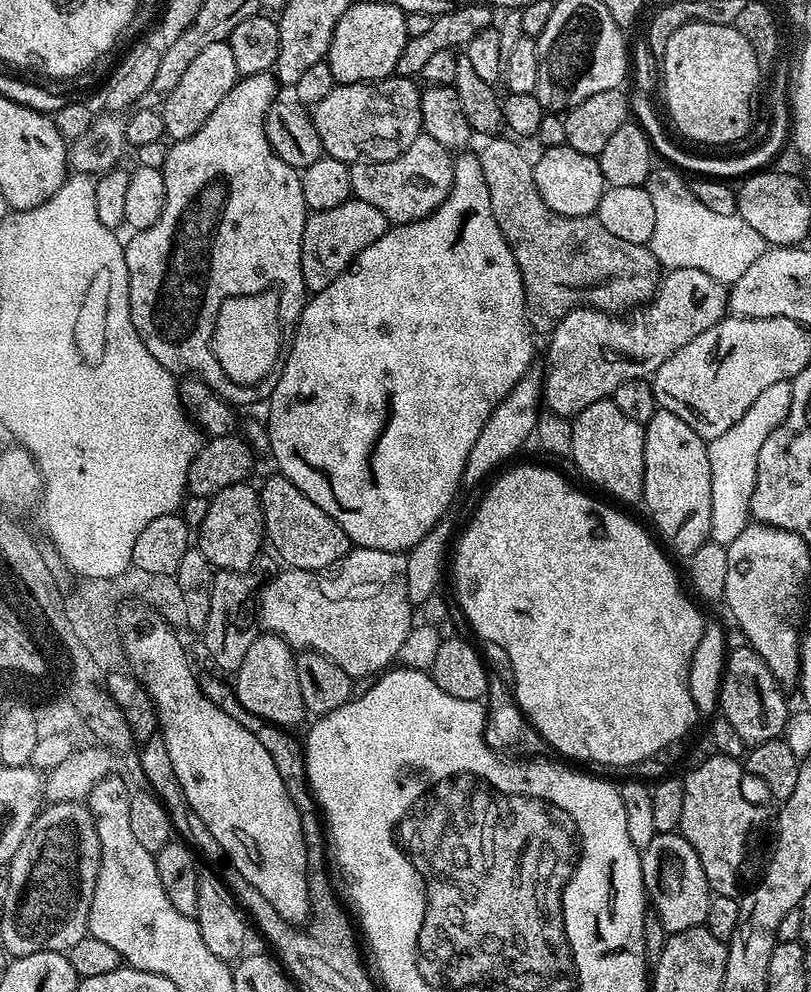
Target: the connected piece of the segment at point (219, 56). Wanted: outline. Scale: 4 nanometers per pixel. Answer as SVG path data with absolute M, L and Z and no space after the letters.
M227 40L211 43L210 46L199 51L190 66L183 71L178 86L170 90L168 96L162 100L164 130L167 139L175 142L190 138L190 134L198 134L198 130L202 130L202 122L206 122L206 118L214 114L214 106L218 106L218 102L222 102L226 94L230 94L237 79L234 54Z

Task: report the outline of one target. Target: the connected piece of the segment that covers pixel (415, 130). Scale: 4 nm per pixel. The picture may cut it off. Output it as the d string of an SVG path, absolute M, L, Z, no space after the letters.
M393 75L385 80L366 83L339 84L322 102L313 107L313 120L318 130L319 140L327 156L338 158L347 164L376 163L392 161L410 148L412 142L422 134L421 126L421 89L412 78Z

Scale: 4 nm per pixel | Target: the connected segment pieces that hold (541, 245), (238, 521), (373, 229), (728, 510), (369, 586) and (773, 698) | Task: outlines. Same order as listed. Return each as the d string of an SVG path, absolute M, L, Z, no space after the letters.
M485 139L484 149L479 149L478 155L482 162L482 174L486 178L486 190L490 190L490 210L494 210L494 222L498 222L498 230L502 230L518 262L529 313L535 319L537 316L540 320L555 322L575 308L596 308L600 312L620 314L651 300L660 286L662 269L650 249L610 234L610 230L606 230L595 215L567 216L550 210L538 194L532 173L533 161L524 157L515 139L500 139Z
M245 482L226 486L217 496L211 497L208 501L208 513L206 522L198 530L198 547L202 554L212 563L213 569L221 572L247 572L253 567L256 555L260 552L260 547L265 547L266 537L264 535L264 519L262 518L262 506L260 505L260 493L255 487L251 488L251 483Z
M358 199L342 202L342 206L334 206L334 210L313 212L306 218L306 226L302 230L302 278L305 289L315 294L326 290L347 270L348 265L356 259L366 246L378 242L388 232L390 222L382 210L370 206L370 202Z
M774 382L758 399L750 405L750 410L726 430L726 434L718 434L718 438L707 441L710 454L710 526L711 539L715 543L727 546L746 530L750 523L752 511L750 498L754 494L754 482L758 474L758 452L766 443L766 438L782 426L786 414L790 414L790 398L792 385L789 382Z
M353 547L337 564L317 572L285 567L272 581L263 585L258 596L258 624L265 633L281 636L293 650L321 652L346 674L375 677L397 659L399 650L414 625L414 605L408 600L406 586L407 555L390 550Z
M753 648L734 649L727 653L723 676L720 680L718 712L742 734L745 745L755 746L775 740L788 725L790 707L784 701L785 689L770 674L770 666L758 658Z

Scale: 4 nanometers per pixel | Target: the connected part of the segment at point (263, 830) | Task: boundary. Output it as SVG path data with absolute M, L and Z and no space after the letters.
M148 611L148 614L146 612L136 612L135 615L142 620L142 628L130 640L129 658L136 660L138 675L144 676L144 684L147 685L149 697L153 702L153 706L156 708L158 735L166 744L166 751L170 754L170 763L173 766L172 773L180 784L180 791L188 808L196 812L210 830L210 834L214 834L214 838L218 840L218 845L221 846L227 863L232 863L229 864L231 871L237 872L250 886L254 886L259 894L262 894L268 902L273 904L274 910L283 920L297 926L303 925L310 916L311 898L307 896L307 848L303 841L301 809L298 807L297 802L292 800L287 793L282 777L278 774L278 767L275 766L273 759L270 758L270 753L266 751L266 746L262 746L262 743L258 742L258 738L254 732L246 730L245 726L242 726L239 722L234 722L229 714L224 713L219 703L213 697L206 694L201 681L200 684L196 681L196 676L192 673L191 666L188 665L188 656L184 653L184 648L180 645L179 638L176 637L176 634L178 634L177 629L169 625L160 614L154 613L153 611Z

